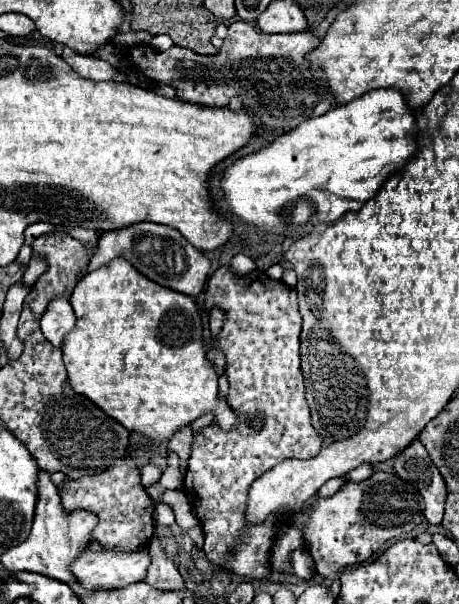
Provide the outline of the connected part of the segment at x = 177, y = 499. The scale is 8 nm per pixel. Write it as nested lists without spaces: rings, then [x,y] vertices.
[[[163,490],[163,494],[159,496],[157,502],[169,504],[175,512],[175,522],[183,528],[189,530],[193,526],[199,524],[197,516],[193,514],[193,504],[189,502],[189,498],[183,494],[183,490]]]

